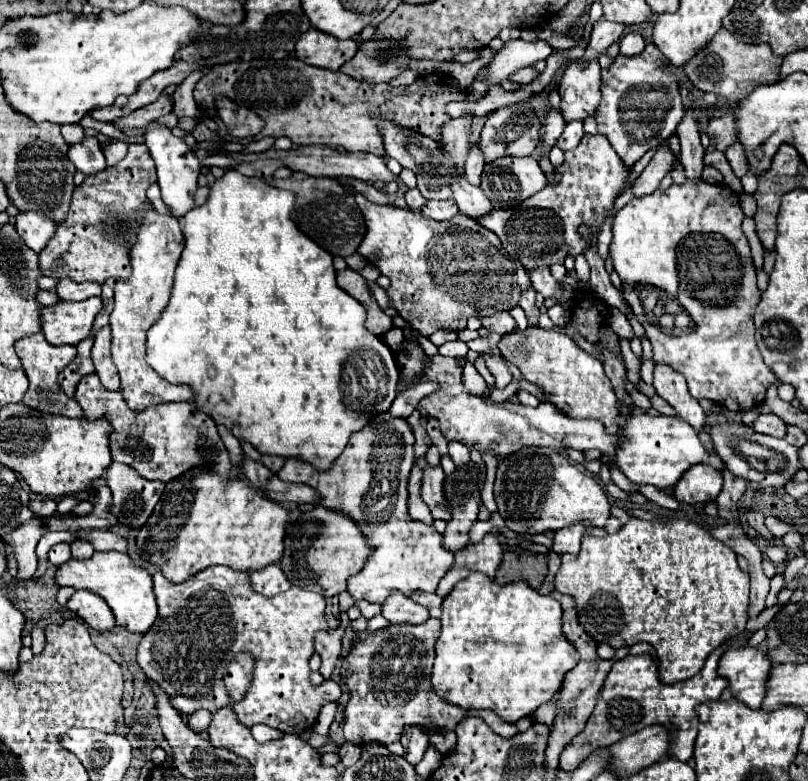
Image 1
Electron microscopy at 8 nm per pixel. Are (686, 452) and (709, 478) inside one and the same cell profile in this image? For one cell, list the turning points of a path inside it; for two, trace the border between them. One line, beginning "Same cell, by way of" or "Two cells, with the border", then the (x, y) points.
Two cells, with the border (673, 488), (679, 482), (681, 475), (692, 466), (707, 464), (721, 471)

